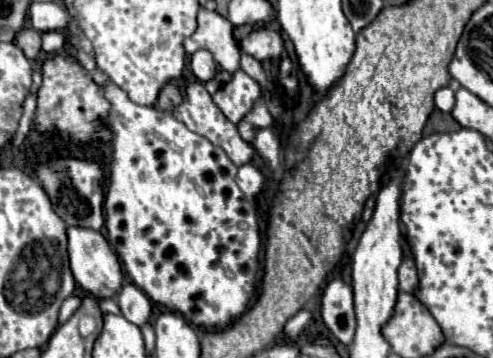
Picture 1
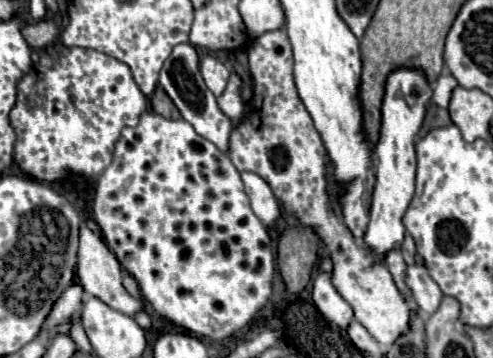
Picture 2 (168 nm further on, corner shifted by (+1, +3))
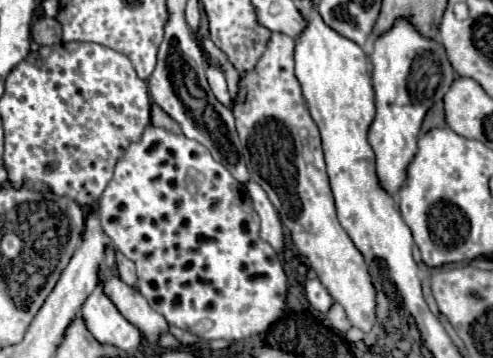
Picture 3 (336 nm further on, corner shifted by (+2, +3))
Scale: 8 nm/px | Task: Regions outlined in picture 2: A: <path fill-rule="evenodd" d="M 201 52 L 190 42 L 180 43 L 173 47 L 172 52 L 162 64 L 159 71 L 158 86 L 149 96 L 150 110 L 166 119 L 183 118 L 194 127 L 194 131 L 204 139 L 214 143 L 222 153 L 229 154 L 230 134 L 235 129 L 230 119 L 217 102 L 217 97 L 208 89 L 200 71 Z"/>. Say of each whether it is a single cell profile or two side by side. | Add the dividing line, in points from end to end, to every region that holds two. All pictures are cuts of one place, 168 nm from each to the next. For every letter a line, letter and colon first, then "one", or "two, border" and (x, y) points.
A: two, border (158, 86), (173, 103), (181, 117)

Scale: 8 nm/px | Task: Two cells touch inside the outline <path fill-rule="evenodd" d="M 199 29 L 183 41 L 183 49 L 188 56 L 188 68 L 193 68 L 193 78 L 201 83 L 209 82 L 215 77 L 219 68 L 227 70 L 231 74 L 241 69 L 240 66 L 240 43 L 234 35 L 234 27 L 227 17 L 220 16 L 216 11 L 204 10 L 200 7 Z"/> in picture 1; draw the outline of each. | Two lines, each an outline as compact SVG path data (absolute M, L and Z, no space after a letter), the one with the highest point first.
M200 7L199 13L199 29L183 41L183 49L189 57L199 49L209 50L218 67L222 70L227 70L231 74L241 69L240 66L240 43L234 35L234 27L227 17L220 16L216 11L204 10Z
M199 49L188 57L188 68L193 68L193 78L201 83L209 82L219 70L209 50Z

